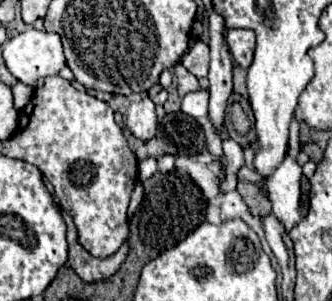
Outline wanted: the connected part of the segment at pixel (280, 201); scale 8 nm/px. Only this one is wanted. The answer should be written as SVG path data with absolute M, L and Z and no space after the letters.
M291 120L291 132L289 132L289 150L281 166L273 172L269 182L265 182L265 188L269 192L269 200L273 206L273 214L277 220L285 226L289 232L297 222L301 220L301 178L302 167L295 162L297 154L301 150L299 144L299 122Z

